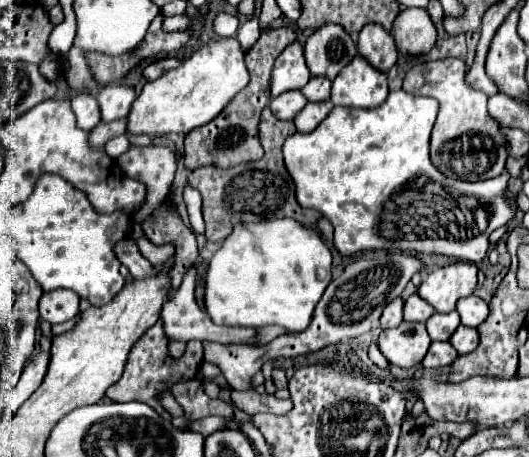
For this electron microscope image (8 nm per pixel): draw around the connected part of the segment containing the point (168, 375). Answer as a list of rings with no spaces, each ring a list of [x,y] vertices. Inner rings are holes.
[[[157,320],[155,326],[151,326],[131,348],[127,364],[125,364],[125,372],[121,376],[121,380],[117,384],[113,384],[107,390],[107,398],[113,402],[143,402],[147,406],[151,406],[161,418],[165,420],[173,420],[169,412],[165,412],[165,408],[159,404],[159,392],[165,390],[165,384],[175,382],[181,378],[181,362],[169,358],[167,354],[167,336],[163,332],[163,322]]]

